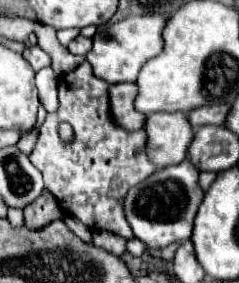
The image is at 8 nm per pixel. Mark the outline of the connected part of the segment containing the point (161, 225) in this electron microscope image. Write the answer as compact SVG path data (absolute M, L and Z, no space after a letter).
M184 160L178 166L160 168L148 180L130 188L124 202L126 218L134 230L134 236L140 238L148 248L164 248L172 242L190 238L202 198L204 192L198 186L198 170L190 160Z

